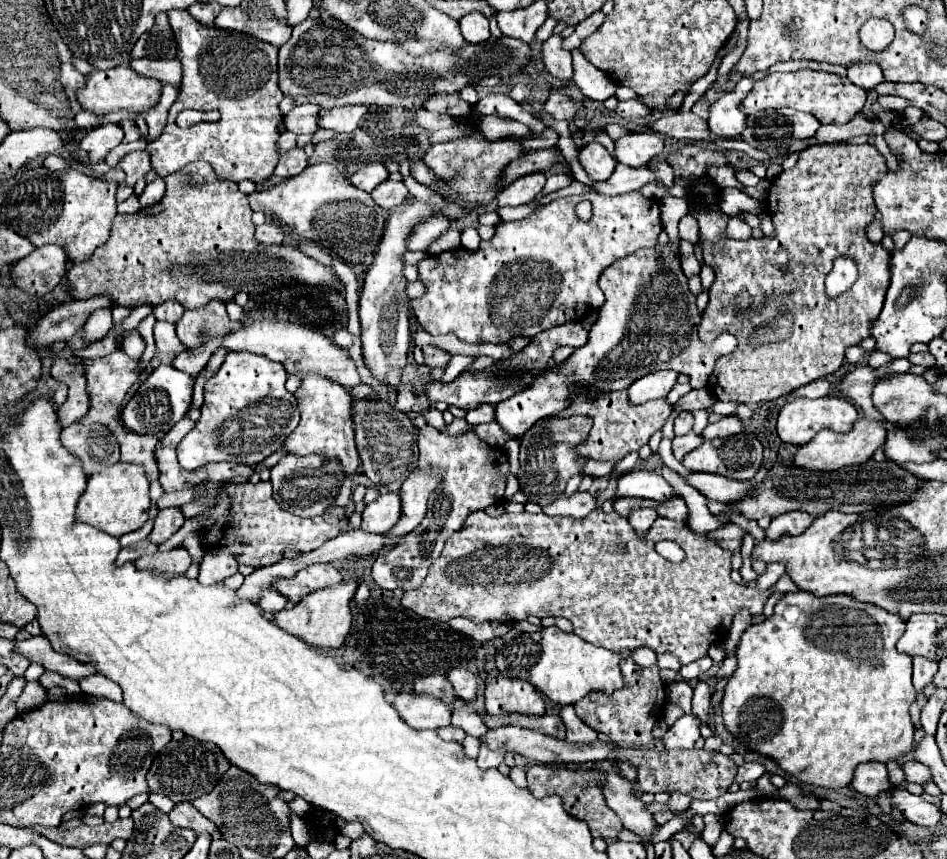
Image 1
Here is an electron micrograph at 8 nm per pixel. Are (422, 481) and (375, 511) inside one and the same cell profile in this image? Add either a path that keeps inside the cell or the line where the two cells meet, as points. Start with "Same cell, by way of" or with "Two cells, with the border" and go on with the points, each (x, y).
Two cells, with the border (388, 533), (391, 529), (393, 529), (395, 525), (397, 525), (398, 520), (400, 520), (400, 518), (402, 517), (402, 499), (399, 491)

